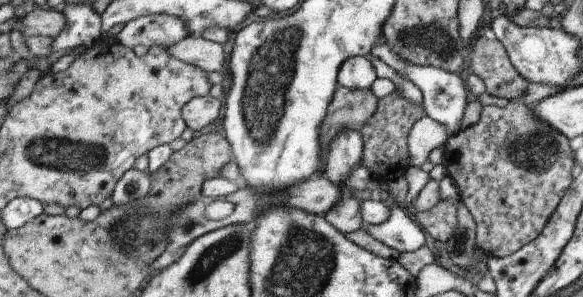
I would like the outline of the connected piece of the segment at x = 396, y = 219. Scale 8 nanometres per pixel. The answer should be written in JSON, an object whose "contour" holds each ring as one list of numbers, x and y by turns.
{"contour":[[394,205,390,215,380,225,362,223,362,228,377,242,400,253,410,253,429,242,424,231,416,226,402,210,402,205]]}

